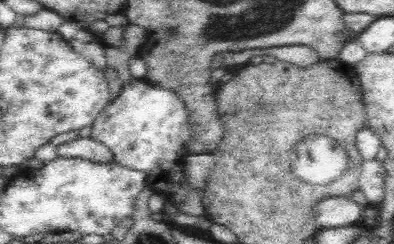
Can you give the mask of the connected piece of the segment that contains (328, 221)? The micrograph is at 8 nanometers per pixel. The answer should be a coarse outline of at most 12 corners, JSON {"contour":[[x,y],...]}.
{"contour":[[348,195],[316,204],[322,228],[358,224],[364,206]]}

